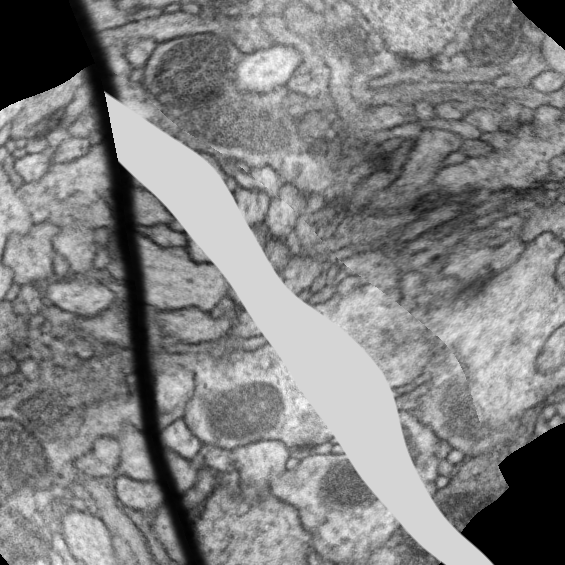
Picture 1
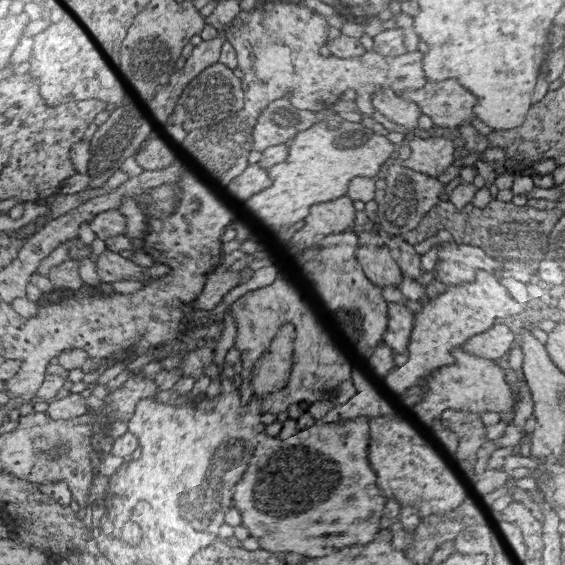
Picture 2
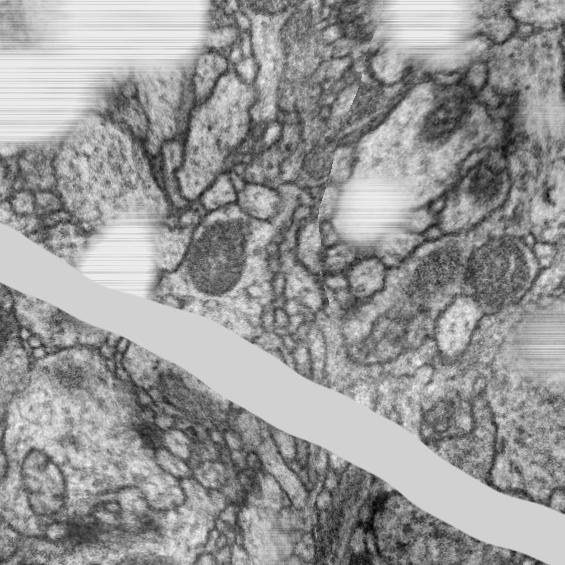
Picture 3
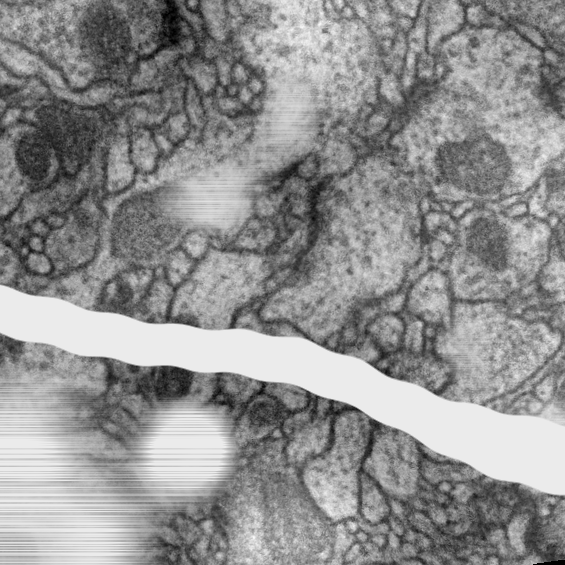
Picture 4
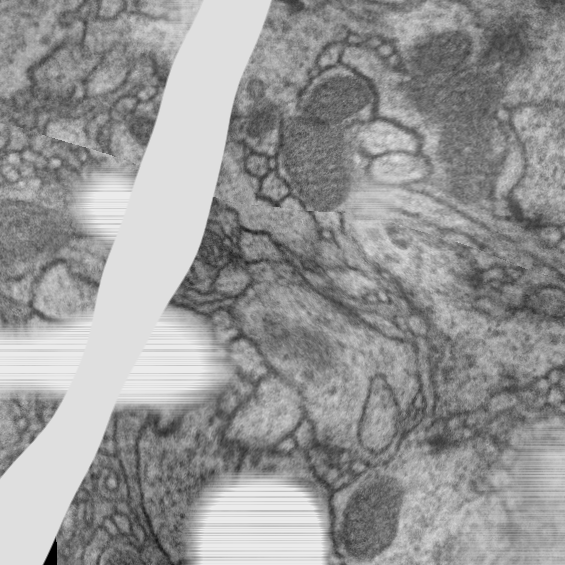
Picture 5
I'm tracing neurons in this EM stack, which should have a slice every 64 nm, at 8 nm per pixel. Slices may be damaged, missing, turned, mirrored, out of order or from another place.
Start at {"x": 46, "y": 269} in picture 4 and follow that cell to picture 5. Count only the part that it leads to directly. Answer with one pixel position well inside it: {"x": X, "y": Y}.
{"x": 330, "y": 58}

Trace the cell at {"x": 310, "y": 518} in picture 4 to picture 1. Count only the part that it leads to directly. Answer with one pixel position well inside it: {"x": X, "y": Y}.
{"x": 54, "y": 396}

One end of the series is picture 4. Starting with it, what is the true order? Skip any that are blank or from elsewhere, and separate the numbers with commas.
4, 5, 2, 1, 3

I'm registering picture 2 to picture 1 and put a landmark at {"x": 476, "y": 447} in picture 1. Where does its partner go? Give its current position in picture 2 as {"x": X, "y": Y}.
{"x": 203, "y": 535}

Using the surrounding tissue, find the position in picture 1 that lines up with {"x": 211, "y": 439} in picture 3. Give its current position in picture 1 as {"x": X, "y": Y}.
{"x": 432, "y": 244}

